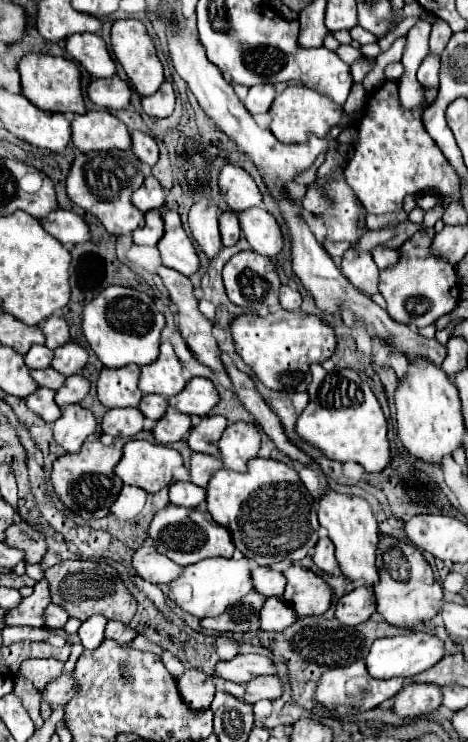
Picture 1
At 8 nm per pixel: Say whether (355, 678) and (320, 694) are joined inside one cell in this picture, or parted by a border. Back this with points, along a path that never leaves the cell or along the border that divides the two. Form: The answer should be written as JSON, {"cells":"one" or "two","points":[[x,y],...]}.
{"cells":"one","points":[[350,699]]}

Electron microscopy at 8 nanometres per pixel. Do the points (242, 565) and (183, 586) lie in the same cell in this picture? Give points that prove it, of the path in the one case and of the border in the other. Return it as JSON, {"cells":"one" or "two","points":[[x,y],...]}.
{"cells":"one","points":[[187,580]]}

